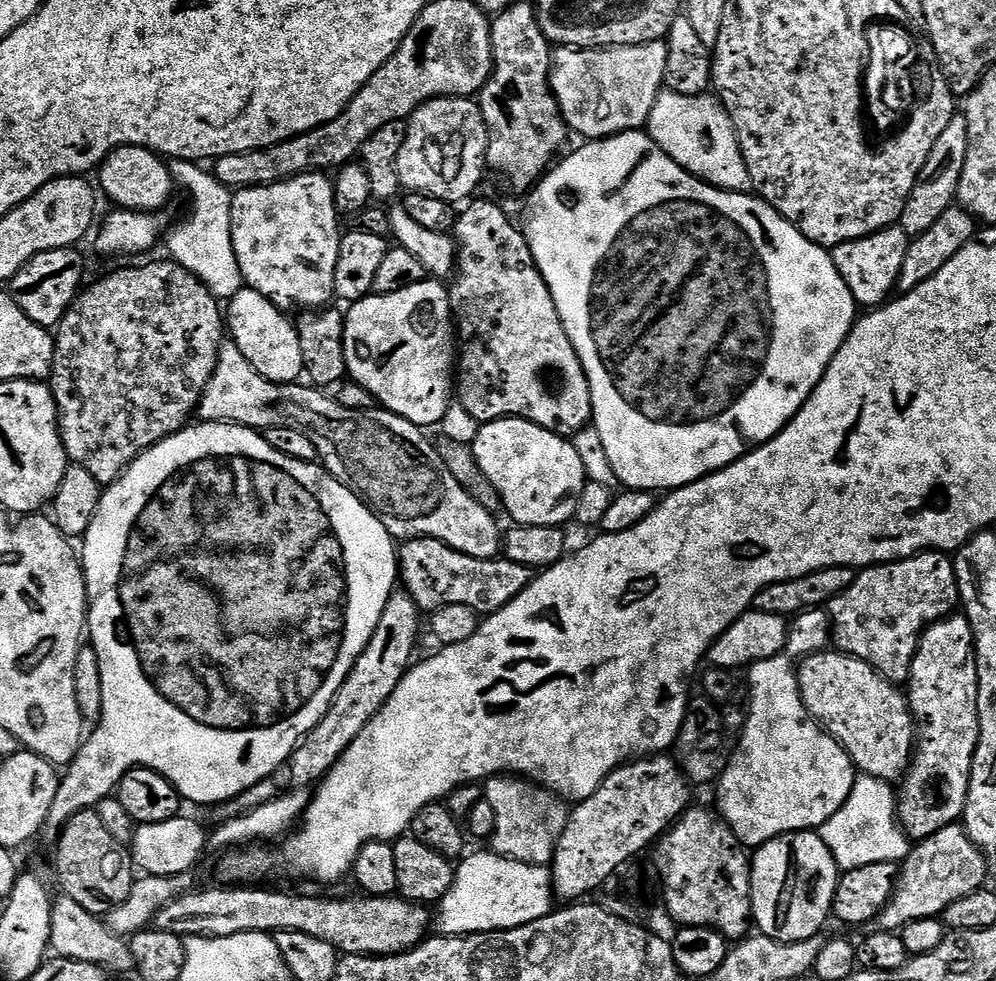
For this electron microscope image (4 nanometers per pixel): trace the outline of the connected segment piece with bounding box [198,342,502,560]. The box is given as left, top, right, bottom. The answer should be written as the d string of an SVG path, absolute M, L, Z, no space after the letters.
M224 342L216 354L212 376L200 394L198 416L201 421L214 424L241 424L244 428L257 430L289 428L306 434L306 438L314 442L319 463L376 515L378 522L386 526L393 538L429 536L462 554L483 560L491 560L501 551L502 528L496 525L497 517L474 502L474 498L470 498L470 494L466 494L466 490L462 490L462 486L454 482L454 474L446 470L442 458L436 452L435 443L431 439L428 441L424 437L427 435L416 425L394 412L379 406L366 410L346 410L346 406L342 406L337 400L331 400L315 386L304 382L262 378L262 374L258 374L254 366L250 366L246 354L238 350L235 342Z

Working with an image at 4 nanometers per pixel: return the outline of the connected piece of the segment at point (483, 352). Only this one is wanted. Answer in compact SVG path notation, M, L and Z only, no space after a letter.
M473 199L467 205L464 213L457 215L454 220L454 239L458 245L456 249L456 266L454 275L450 280L448 288L448 301L452 307L452 318L454 321L454 332L458 337L458 355L454 365L454 396L455 399L475 418L477 425L488 424L492 420L515 418L517 420L529 420L546 430L556 432L559 436L568 438L580 432L581 429L589 427L592 418L592 399L590 398L590 386L584 373L582 362L562 326L562 318L554 306L554 298L538 270L538 266L532 257L532 251L528 245L523 231L508 221L508 216L496 204L488 200Z

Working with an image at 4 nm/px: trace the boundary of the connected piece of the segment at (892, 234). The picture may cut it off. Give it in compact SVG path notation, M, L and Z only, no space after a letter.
M893 226L857 240L842 242L831 249L834 266L838 274L842 274L850 294L856 299L861 309L875 309L893 295L896 282L902 272L902 262L906 262L906 250L909 243L908 233L899 226Z

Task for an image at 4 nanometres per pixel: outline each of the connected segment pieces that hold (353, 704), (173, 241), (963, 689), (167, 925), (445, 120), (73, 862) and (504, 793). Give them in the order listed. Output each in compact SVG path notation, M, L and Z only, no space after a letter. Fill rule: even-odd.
M403 590L393 591L392 597L382 610L382 618L378 618L378 626L370 638L370 642L362 650L362 654L354 662L350 674L338 686L326 714L296 745L296 748L262 782L250 786L242 794L230 798L221 804L213 804L207 809L213 825L219 826L228 820L244 816L266 802L274 802L278 797L289 792L304 792L320 783L328 771L336 764L340 755L348 748L350 742L362 732L374 718L374 714L388 700L390 694L402 682L404 673L413 663L412 651L416 648L416 635L422 632L422 610ZM421 616L421 620L420 620ZM309 787L309 788L308 788Z
M170 158L167 161L168 169L170 170L170 176L173 180L173 183L180 189L187 188L188 194L191 198L192 206L190 208L190 216L184 221L178 223L173 229L172 227L169 229L169 232L166 236L166 244L168 240L168 250L167 252L169 254L169 257L176 261L176 263L180 264L185 268L186 270L190 270L192 273L197 276L203 284L205 284L208 289L210 290L210 294L214 297L216 297L217 300L221 302L227 302L232 299L233 296L238 295L240 292L240 289L245 287L244 279L242 278L242 274L238 270L238 258L234 258L234 246L232 245L232 192L229 191L229 189L224 187L224 184L218 182L216 176L211 172L206 172L204 169L205 167L202 167L199 163L196 163L195 161L190 160L184 160L184 159L174 159Z
M963 614L956 616L948 616L937 619L935 624L928 625L924 629L920 637L920 645L916 647L916 655L912 657L912 672L906 681L906 695L908 697L908 707L912 710L912 719L916 721L916 735L918 737L914 749L912 762L908 766L906 775L903 777L902 785L904 789L898 792L898 819L900 827L903 828L909 841L919 842L928 836L934 835L938 830L942 830L948 824L957 823L963 817L964 803L968 797L968 787L970 786L970 774L972 773L972 763L974 762L974 754L976 747L980 741L980 723L978 722L978 706L976 699L978 698L978 666L976 665L976 643L974 642L974 634L970 622Z
M204 888L201 892L196 891L189 890L184 895L171 900L166 906L162 906L162 910L158 910L154 919L155 928L166 930L166 934L174 934L185 938L189 936L229 936L230 934L246 934L247 932L267 932L269 934L301 932L302 934L311 934L313 938L322 938L322 942L330 942L330 946L334 946L337 953L349 956L396 956L399 952L406 952L409 948L415 948L426 936L424 927L428 924L428 916L423 912L425 909L419 903L412 903L396 894L390 896L365 895L360 898L364 900L327 900L324 896L295 896L292 892L275 892L272 888Z
M439 96L436 100L427 100L423 106L417 108L408 117L406 127L408 133L402 142L402 150L396 163L401 189L430 194L434 198L442 198L449 202L464 199L467 201L473 195L471 192L479 186L484 172L486 173L490 147L486 122L480 113L479 103L467 96Z
M95 810L74 814L74 818L70 818L70 822L66 822L61 828L60 838L54 845L54 851L56 851L56 876L60 879L59 891L63 895L74 898L74 902L78 902L78 906L82 906L82 910L103 917L114 906L118 906L122 902L126 902L126 898L130 898L134 883L134 875L132 876L134 865L131 855L126 851L125 845L118 843L111 836L110 830L106 830L102 818L98 818Z
M512 774L491 777L482 789L483 799L488 800L490 810L494 810L491 851L497 856L505 856L523 864L551 865L556 844L568 821L569 805L547 788Z

